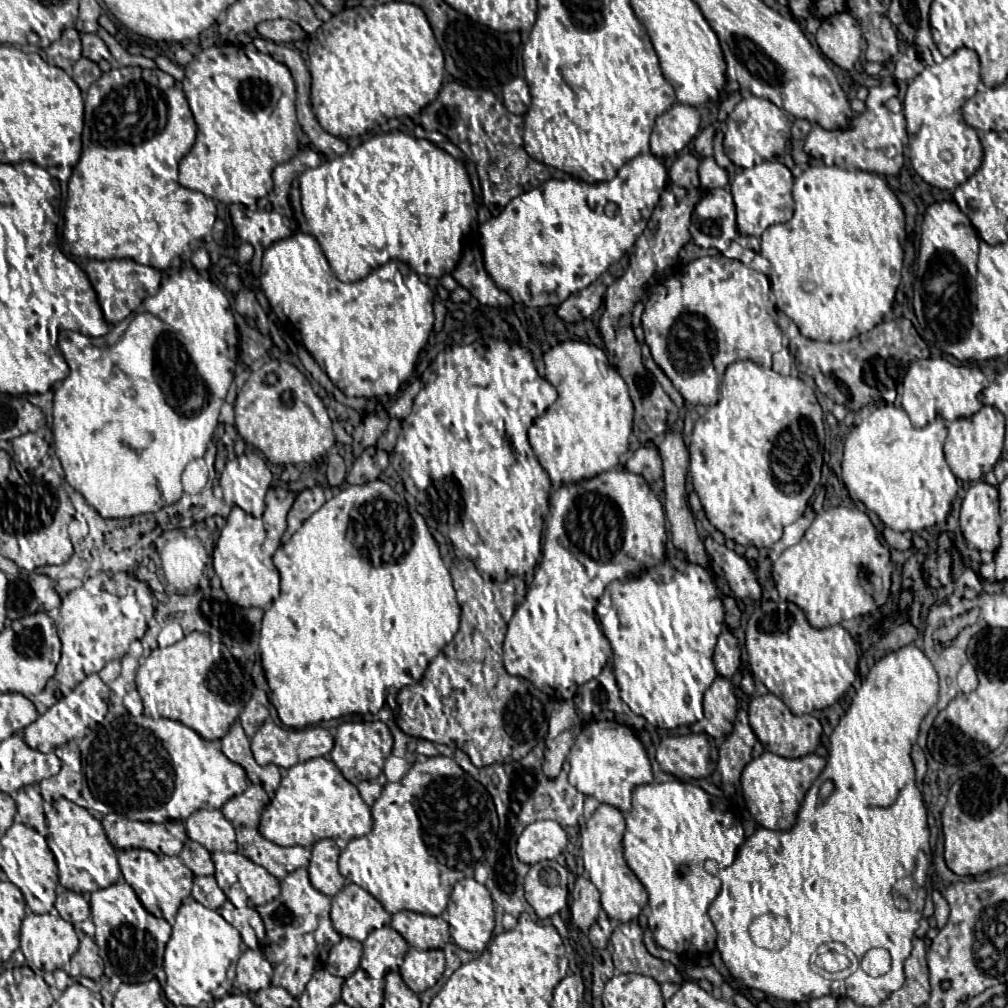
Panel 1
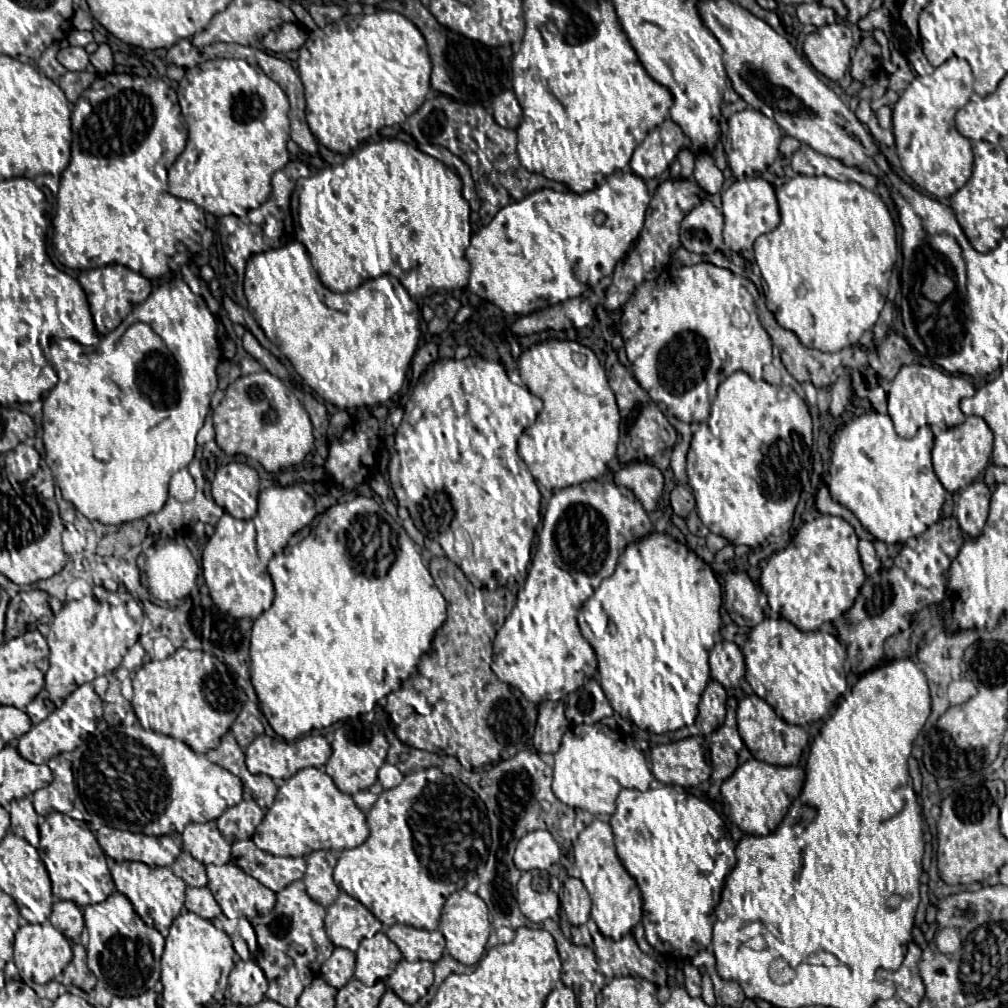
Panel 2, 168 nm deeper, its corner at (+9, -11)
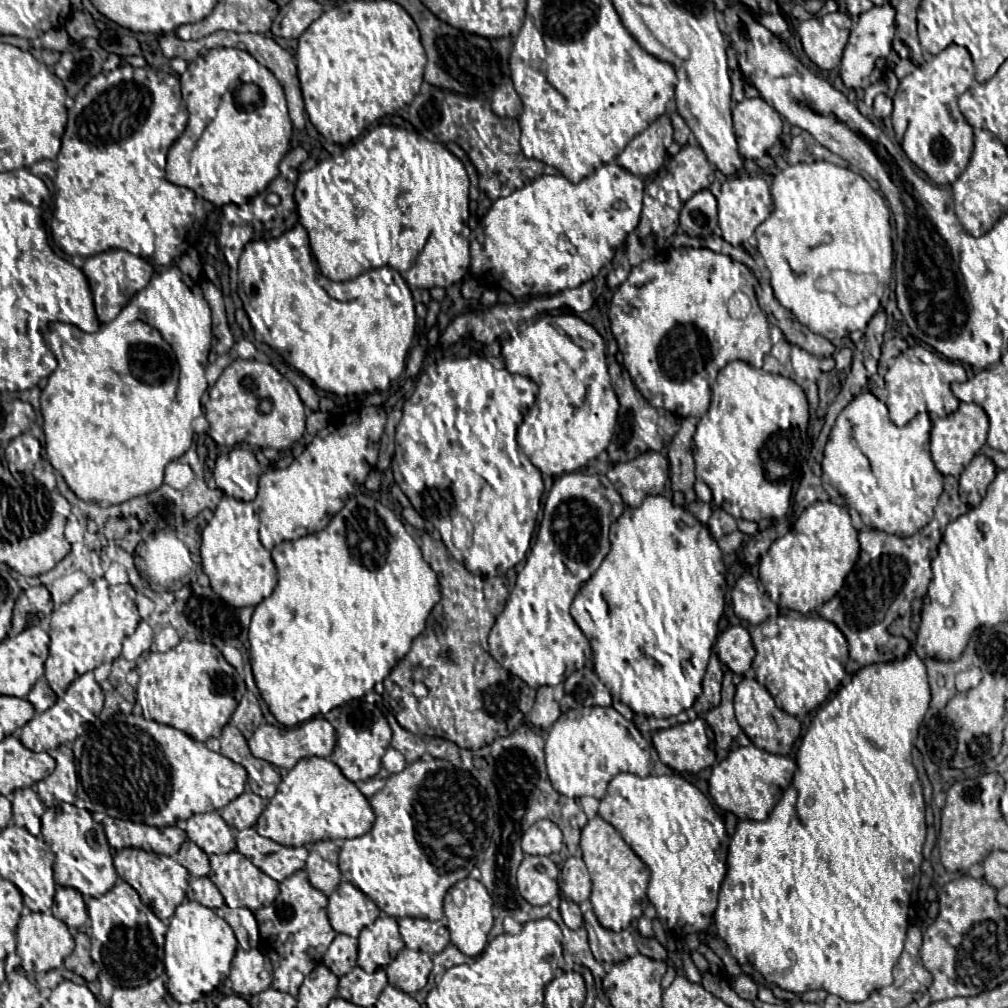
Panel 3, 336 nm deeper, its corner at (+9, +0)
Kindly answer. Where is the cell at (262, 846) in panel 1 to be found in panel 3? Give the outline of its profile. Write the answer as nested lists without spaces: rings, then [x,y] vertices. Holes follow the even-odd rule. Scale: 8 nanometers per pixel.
[[[253,827],[237,831],[237,851],[243,853],[255,867],[275,881],[283,881],[299,869],[305,869],[307,849],[285,847],[267,837],[261,837]]]

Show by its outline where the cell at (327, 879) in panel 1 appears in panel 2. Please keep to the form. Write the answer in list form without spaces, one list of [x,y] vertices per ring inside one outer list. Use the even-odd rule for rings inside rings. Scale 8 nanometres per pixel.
[[[317,850],[311,852],[305,862],[307,870],[303,882],[307,886],[307,894],[321,906],[331,906],[339,894],[339,888],[333,882],[333,868],[337,862],[335,856],[329,850]]]

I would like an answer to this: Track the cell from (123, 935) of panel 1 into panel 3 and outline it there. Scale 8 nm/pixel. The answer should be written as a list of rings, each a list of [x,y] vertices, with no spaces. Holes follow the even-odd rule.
[[[123,879],[99,899],[87,899],[91,917],[91,959],[105,971],[115,987],[139,987],[163,973],[163,943],[167,925],[143,905],[137,891]]]

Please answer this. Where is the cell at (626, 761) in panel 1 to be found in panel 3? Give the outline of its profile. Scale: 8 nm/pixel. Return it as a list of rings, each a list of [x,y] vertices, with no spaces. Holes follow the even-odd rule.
[[[579,707],[579,709],[571,709],[571,711],[563,713],[563,715],[551,725],[551,729],[549,729],[549,733],[547,733],[547,739],[545,739],[545,765],[547,765],[547,775],[549,775],[551,783],[553,783],[553,789],[559,791],[559,793],[565,795],[565,797],[579,799],[579,797],[583,797],[583,795],[591,795],[591,797],[601,799],[601,797],[605,795],[605,791],[607,791],[609,781],[611,781],[617,773],[627,771],[627,773],[633,773],[633,775],[639,775],[639,777],[647,777],[647,775],[649,775],[649,765],[653,763],[649,749],[651,749],[651,745],[643,739],[643,735],[641,735],[639,729],[633,725],[633,721],[627,721],[627,719],[625,719],[621,713],[617,713],[613,707]]]

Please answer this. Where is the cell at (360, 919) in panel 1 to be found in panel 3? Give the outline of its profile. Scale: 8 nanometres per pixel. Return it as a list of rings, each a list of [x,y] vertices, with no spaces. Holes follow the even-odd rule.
[[[343,881],[329,897],[329,921],[337,933],[357,937],[359,931],[379,917],[377,905],[355,885]]]

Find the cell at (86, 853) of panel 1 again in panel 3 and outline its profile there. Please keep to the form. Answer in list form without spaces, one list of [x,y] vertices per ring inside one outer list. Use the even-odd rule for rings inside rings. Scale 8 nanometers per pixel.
[[[69,803],[49,807],[41,817],[41,835],[54,856],[54,879],[59,885],[75,887],[89,897],[101,897],[115,885],[117,873],[103,825],[93,821],[87,809],[77,809]]]

